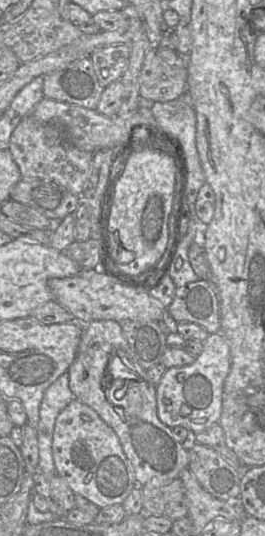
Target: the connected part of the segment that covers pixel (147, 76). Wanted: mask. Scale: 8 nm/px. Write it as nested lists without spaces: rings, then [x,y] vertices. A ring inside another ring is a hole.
[[[153,48],[145,57],[138,78],[141,98],[168,102],[186,93],[186,58],[168,48]]]

